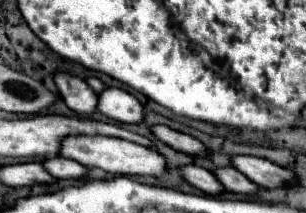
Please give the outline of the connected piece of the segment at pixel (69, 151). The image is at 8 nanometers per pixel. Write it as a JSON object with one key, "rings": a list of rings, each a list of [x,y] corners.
{"rings":[[[75,135],[63,139],[61,157],[79,161],[85,167],[99,167],[113,175],[145,175],[145,177],[163,177],[167,173],[167,159],[149,147],[139,147],[131,141],[123,139],[109,139],[109,137],[87,137]]]}

